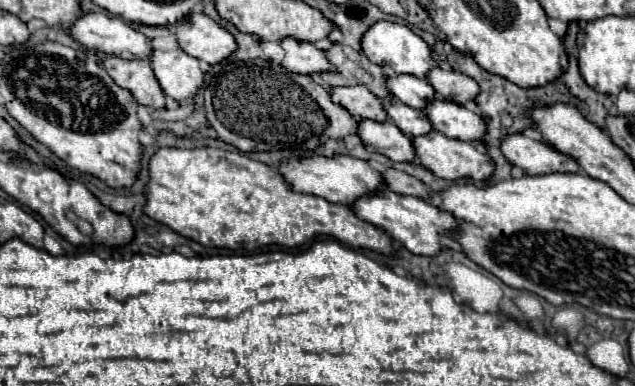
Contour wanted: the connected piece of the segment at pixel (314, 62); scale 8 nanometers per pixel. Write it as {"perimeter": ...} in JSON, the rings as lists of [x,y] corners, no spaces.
{"perimeter":[[[282,38],[280,46],[286,52],[282,58],[282,66],[290,72],[318,74],[318,72],[330,70],[330,62],[326,60],[324,52],[310,42],[300,42],[294,38]]]}

